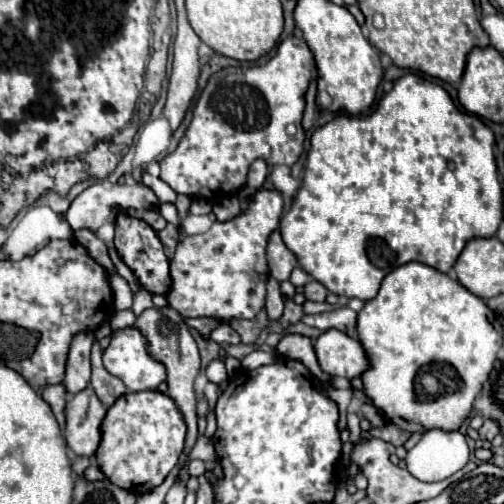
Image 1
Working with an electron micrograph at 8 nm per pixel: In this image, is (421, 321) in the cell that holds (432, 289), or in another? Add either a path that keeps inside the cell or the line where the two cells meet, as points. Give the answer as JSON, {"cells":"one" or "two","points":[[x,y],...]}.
{"cells":"one","points":[[413,293]]}

